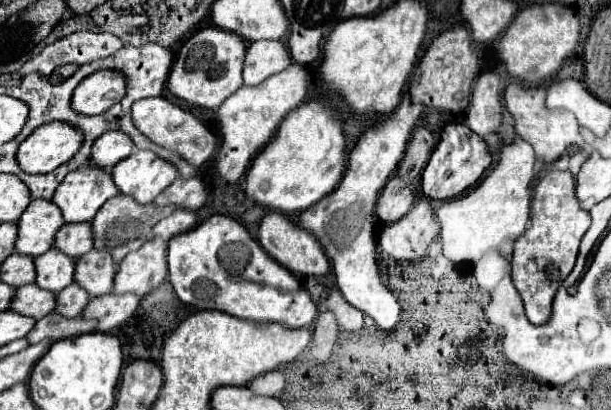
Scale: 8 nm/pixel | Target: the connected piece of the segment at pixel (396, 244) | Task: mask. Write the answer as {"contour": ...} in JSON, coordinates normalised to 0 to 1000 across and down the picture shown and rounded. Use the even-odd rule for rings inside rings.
{"contour":[[[689,483],[653,541],[627,556],[620,600],[627,620],[646,634],[686,634],[715,571],[718,546],[712,541],[709,502],[699,483]]]}

